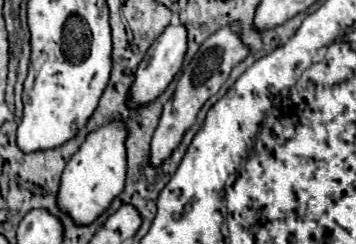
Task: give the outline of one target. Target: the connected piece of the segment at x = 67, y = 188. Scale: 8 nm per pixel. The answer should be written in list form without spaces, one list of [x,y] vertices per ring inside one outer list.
[[[120,121],[108,123],[92,131],[86,137],[84,145],[68,161],[58,189],[58,207],[60,211],[68,213],[76,221],[76,225],[94,223],[110,207],[110,203],[122,193],[126,177],[124,141],[126,141],[124,123]]]

